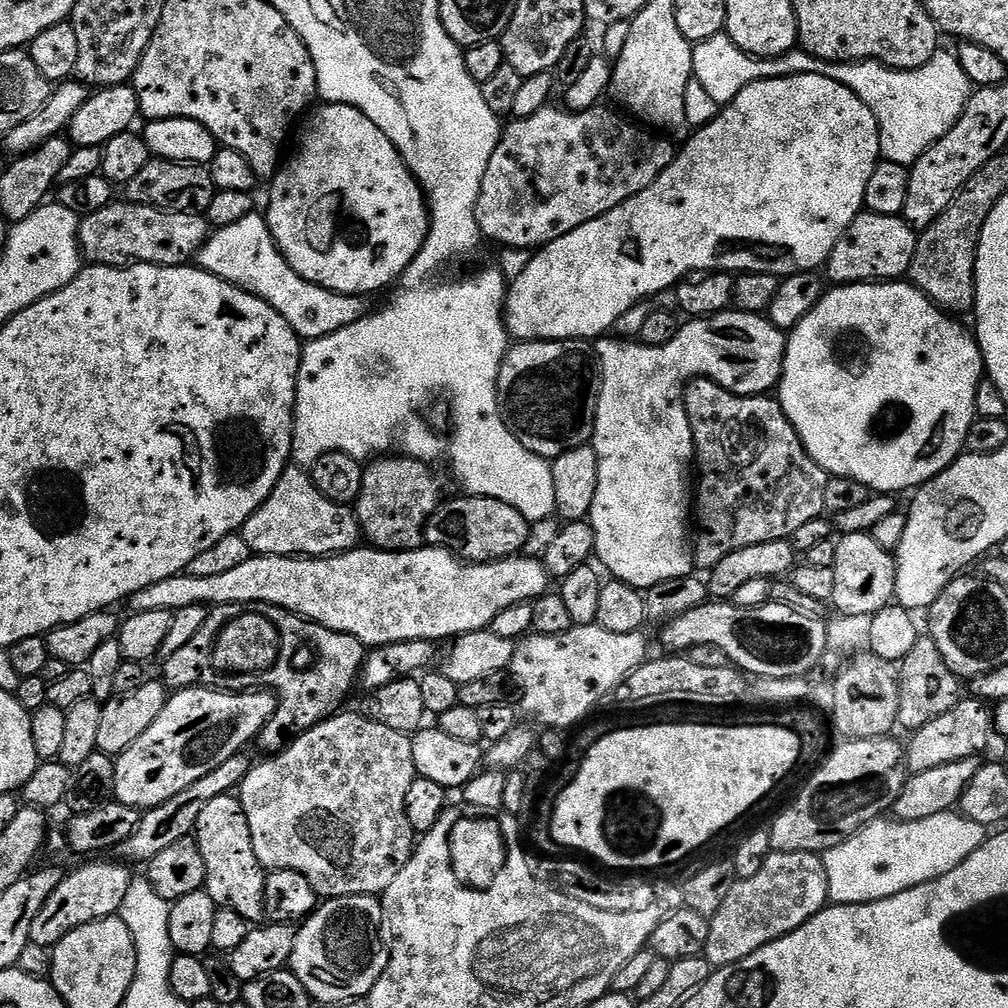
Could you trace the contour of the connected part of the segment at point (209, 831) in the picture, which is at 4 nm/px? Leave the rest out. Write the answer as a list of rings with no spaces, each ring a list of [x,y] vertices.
[[[235,795],[214,798],[214,802],[198,814],[196,831],[198,850],[202,850],[202,862],[206,862],[206,882],[204,888],[214,898],[217,908],[238,910],[242,918],[250,922],[260,922],[264,914],[264,878],[266,869],[254,854],[254,842],[250,838],[250,822],[246,822],[244,808]]]

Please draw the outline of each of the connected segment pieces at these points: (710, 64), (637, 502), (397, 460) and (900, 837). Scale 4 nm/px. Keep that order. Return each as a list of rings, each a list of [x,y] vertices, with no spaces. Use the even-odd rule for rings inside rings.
[[[726,34],[699,41],[692,49],[693,79],[686,86],[686,116],[691,127],[704,127],[719,115],[720,106],[730,103],[746,86],[759,80],[784,80],[788,76],[818,74],[854,90],[878,118],[880,154],[883,159],[911,166],[949,132],[966,110],[966,102],[972,97],[974,86],[966,78],[959,59],[945,50],[937,51],[926,66],[914,70],[887,68],[876,60],[855,60],[841,64],[829,64],[819,60],[797,46],[786,54],[774,58],[760,58],[746,54]]]
[[[729,310],[720,312],[716,316],[701,316],[689,319],[681,323],[678,334],[666,342],[666,346],[646,346],[631,339],[600,338],[595,341],[594,351],[598,361],[598,399],[596,401],[596,429],[592,435],[590,444],[598,454],[598,494],[594,494],[594,506],[590,523],[596,532],[595,555],[600,556],[602,563],[608,567],[609,577],[626,582],[635,588],[646,590],[650,586],[658,586],[658,582],[666,582],[670,578],[682,578],[693,575],[694,552],[690,547],[690,536],[688,540],[688,524],[690,528],[690,492],[688,496],[688,476],[680,464],[672,460],[664,460],[672,452],[676,444],[676,420],[683,421],[684,415],[684,385],[697,376],[704,376],[707,380],[713,380],[721,384],[726,390],[730,390],[739,396],[762,396],[772,391],[779,385],[780,375],[784,369],[784,345],[786,343],[785,333],[779,332],[773,324],[763,315],[755,312],[741,312]]]
[[[400,454],[373,459],[365,467],[362,490],[354,511],[360,519],[363,539],[371,547],[382,552],[413,552],[425,543],[424,527],[442,503],[436,471],[422,460],[405,458]]]
[[[956,810],[934,814],[934,818],[922,818],[918,822],[906,822],[895,818],[872,820],[865,828],[855,832],[849,840],[844,840],[823,853],[829,901],[832,904],[869,904],[885,900],[894,894],[902,894],[914,886],[922,886],[926,882],[950,874],[954,866],[966,862],[966,858],[970,858],[974,850],[984,845],[985,839],[985,828],[978,822],[970,822]]]

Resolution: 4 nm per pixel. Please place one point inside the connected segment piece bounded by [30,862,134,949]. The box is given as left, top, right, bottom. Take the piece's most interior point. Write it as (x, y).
(94, 891)

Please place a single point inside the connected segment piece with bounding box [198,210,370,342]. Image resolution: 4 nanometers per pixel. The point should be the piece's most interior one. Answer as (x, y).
(246, 255)

